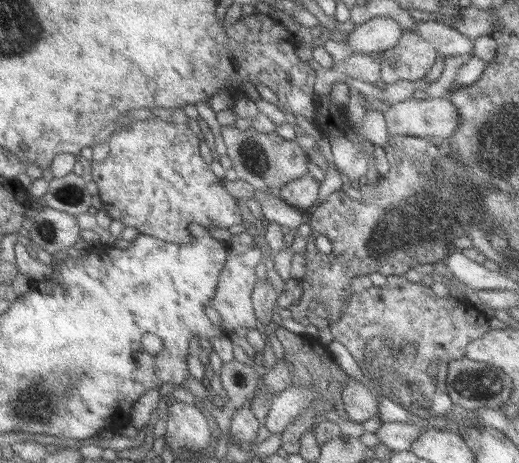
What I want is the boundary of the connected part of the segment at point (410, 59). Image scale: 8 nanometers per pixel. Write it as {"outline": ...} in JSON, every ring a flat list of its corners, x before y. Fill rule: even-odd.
{"outline":[[403,31,397,44,382,52,379,80,383,84,398,80,418,81,428,73,435,58,429,43,411,31]]}

